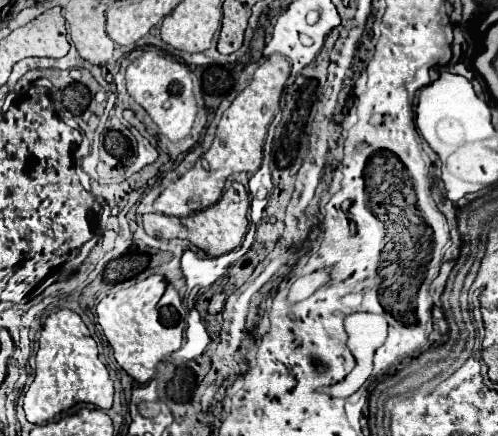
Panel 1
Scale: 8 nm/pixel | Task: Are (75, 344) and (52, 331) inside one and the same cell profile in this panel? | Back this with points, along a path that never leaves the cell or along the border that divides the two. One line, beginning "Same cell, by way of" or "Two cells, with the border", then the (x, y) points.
Same cell, by way of (75, 342)

